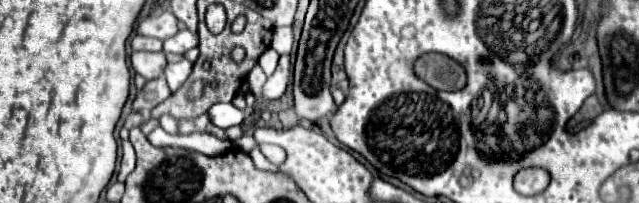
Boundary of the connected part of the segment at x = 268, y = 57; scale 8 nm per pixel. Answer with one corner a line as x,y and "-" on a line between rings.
266,49
258,61
258,65
262,67
262,71
266,75
270,75
274,69
276,69
276,63
278,63
278,53
274,49

